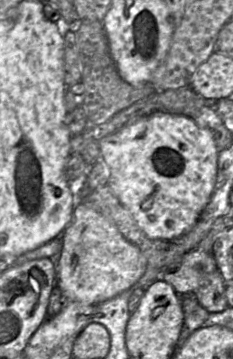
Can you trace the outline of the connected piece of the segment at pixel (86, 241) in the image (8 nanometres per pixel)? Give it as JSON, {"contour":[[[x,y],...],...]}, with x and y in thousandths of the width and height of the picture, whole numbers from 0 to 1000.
{"contour":[[[361,565],[322,574],[309,616],[258,660],[266,688],[240,760],[240,797],[270,816],[279,836],[365,850],[446,841],[562,802],[627,755],[631,724],[601,694],[554,674],[451,599]]]}

